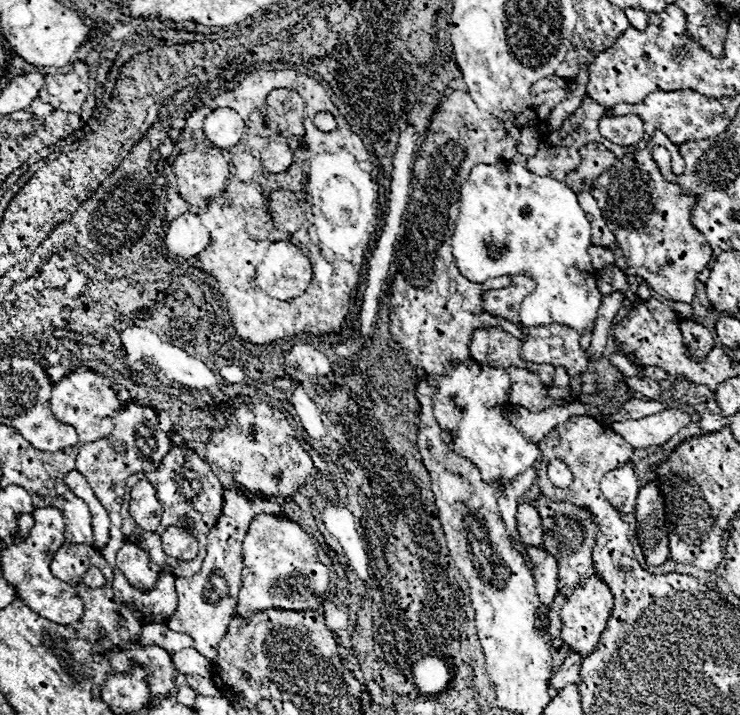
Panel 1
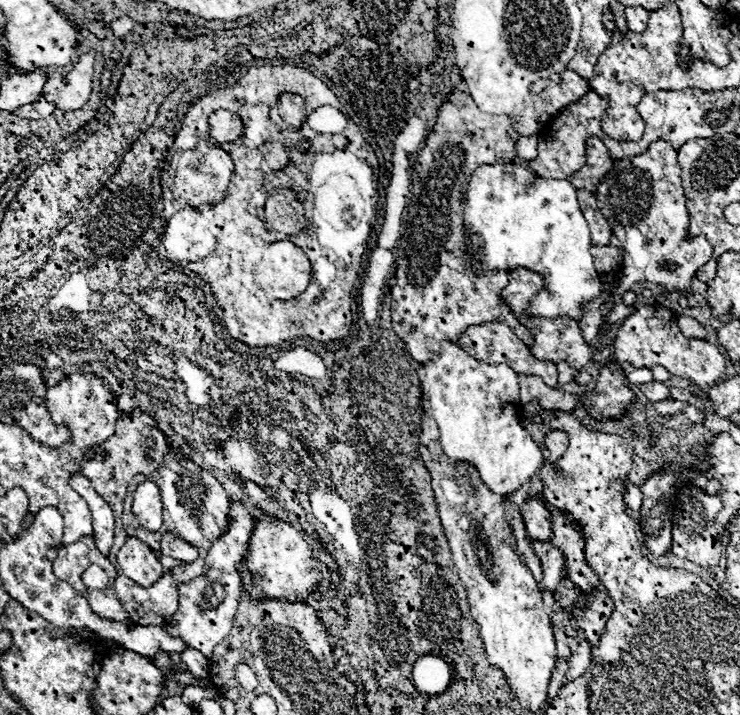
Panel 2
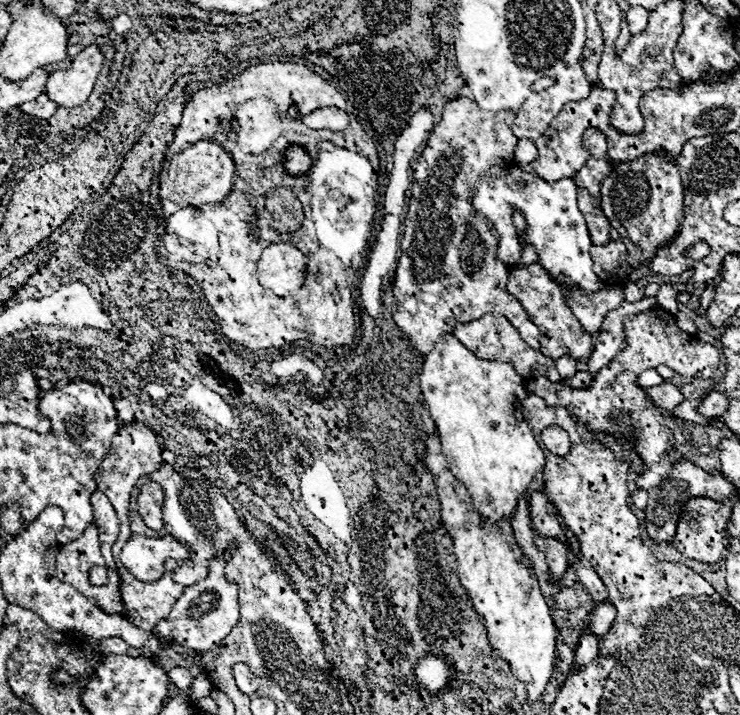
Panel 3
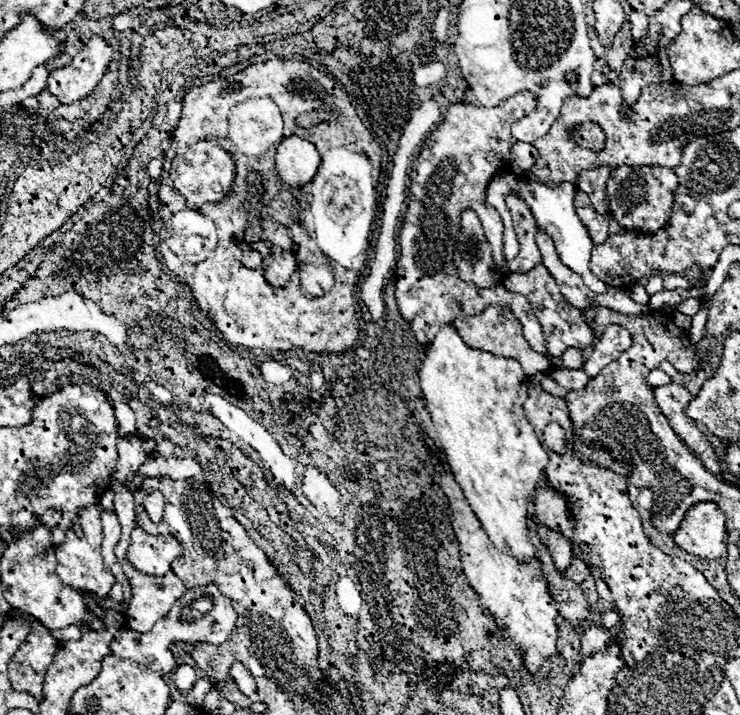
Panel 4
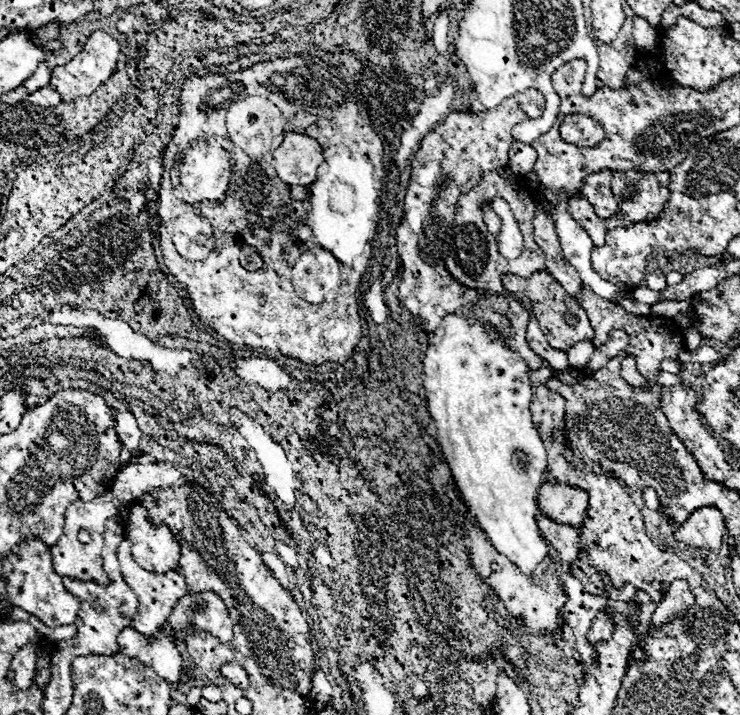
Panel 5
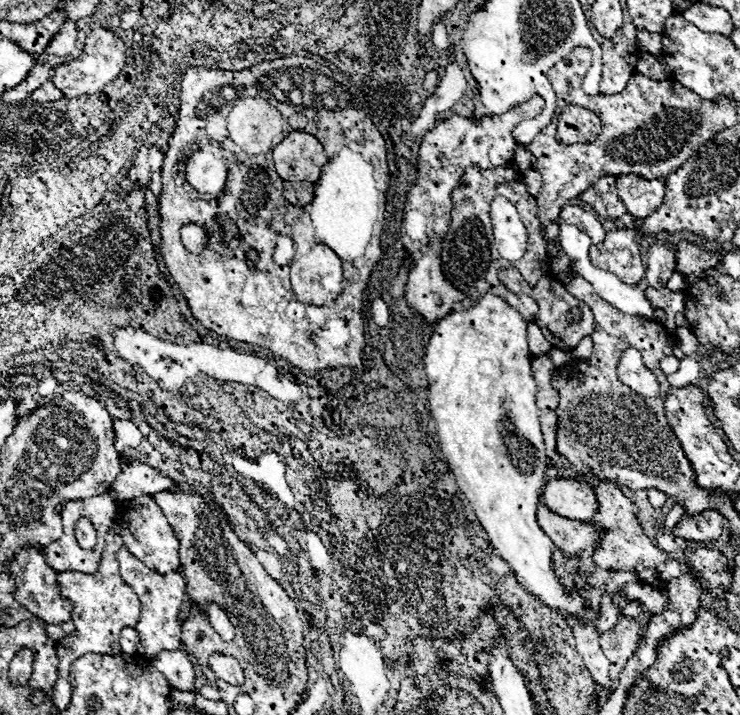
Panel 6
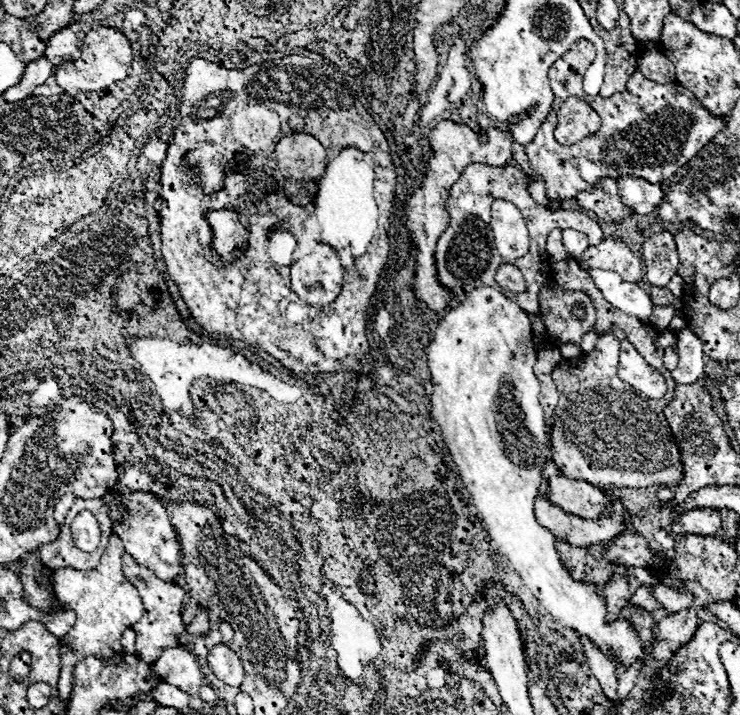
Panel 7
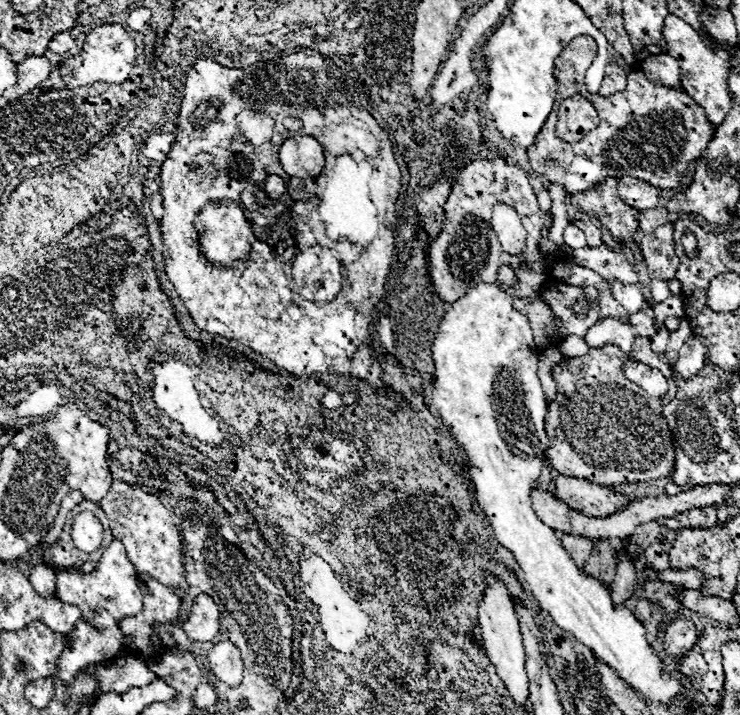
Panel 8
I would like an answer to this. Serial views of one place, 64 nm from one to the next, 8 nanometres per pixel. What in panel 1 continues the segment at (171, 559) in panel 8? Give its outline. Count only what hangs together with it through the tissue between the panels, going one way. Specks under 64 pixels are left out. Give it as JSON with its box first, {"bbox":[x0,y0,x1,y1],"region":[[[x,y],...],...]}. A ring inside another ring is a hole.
{"bbox":[116,526,198,590],"region":[[[168,526],[161,535],[164,552],[180,560],[190,560],[198,554],[198,540],[194,538],[192,526]],[[124,544],[118,550],[116,566],[122,570],[126,580],[138,590],[154,588],[154,582],[160,576],[158,564],[154,564],[150,556],[134,544]]]}

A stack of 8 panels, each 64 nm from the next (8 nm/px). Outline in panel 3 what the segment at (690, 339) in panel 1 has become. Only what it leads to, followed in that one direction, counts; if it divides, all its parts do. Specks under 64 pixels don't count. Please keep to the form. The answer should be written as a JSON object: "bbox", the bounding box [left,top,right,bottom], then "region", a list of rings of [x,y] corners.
{"bbox":[674,312,698,334],"region":[[[676,312],[674,318],[676,318],[676,326],[678,326],[682,332],[688,332],[688,334],[696,334],[696,332],[698,332],[694,320],[692,320],[690,316],[686,316],[684,312]]]}

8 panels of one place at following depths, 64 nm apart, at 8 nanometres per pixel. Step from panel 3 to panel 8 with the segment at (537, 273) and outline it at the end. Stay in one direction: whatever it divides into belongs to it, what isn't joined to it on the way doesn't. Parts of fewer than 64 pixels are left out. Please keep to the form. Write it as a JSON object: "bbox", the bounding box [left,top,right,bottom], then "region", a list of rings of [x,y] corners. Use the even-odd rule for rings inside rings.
{"bbox":[498,266,598,336],"region":[[[502,266],[502,268],[498,270],[498,282],[500,282],[502,286],[514,286],[514,284],[518,282],[518,276],[516,276],[516,272],[514,272],[510,266]],[[551,282],[542,292],[542,300],[552,308],[558,318],[558,334],[584,336],[590,326],[598,322],[598,292],[588,288],[574,288],[566,284]]]}

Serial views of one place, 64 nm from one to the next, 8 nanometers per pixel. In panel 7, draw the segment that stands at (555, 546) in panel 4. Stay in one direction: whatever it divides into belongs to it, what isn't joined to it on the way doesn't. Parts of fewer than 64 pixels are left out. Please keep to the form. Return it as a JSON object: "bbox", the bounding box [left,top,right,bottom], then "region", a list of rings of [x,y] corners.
{"bbox":[534,496,630,546],"region":[[[538,496],[534,502],[534,512],[540,526],[546,526],[558,540],[566,540],[570,546],[590,546],[608,542],[610,538],[622,532],[622,522],[630,522],[628,512],[616,512],[612,518],[600,520],[584,520],[574,514],[566,514],[558,510],[558,506],[550,504],[546,496]]]}

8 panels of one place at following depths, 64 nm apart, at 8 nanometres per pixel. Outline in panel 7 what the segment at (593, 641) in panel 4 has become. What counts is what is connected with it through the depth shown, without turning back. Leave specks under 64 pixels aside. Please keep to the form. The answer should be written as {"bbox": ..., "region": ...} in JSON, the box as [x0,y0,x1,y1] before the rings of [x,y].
{"bbox":[602,576,630,622],"region":[[[616,576],[612,582],[602,586],[604,602],[606,602],[606,622],[612,622],[630,600],[630,582],[626,576]]]}

